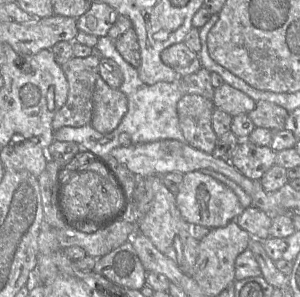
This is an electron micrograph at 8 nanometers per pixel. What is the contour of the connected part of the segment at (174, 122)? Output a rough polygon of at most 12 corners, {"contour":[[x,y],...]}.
{"contour":[[114,40],[94,49],[115,61],[128,109],[116,128],[122,145],[185,142],[174,83],[145,84]]}

